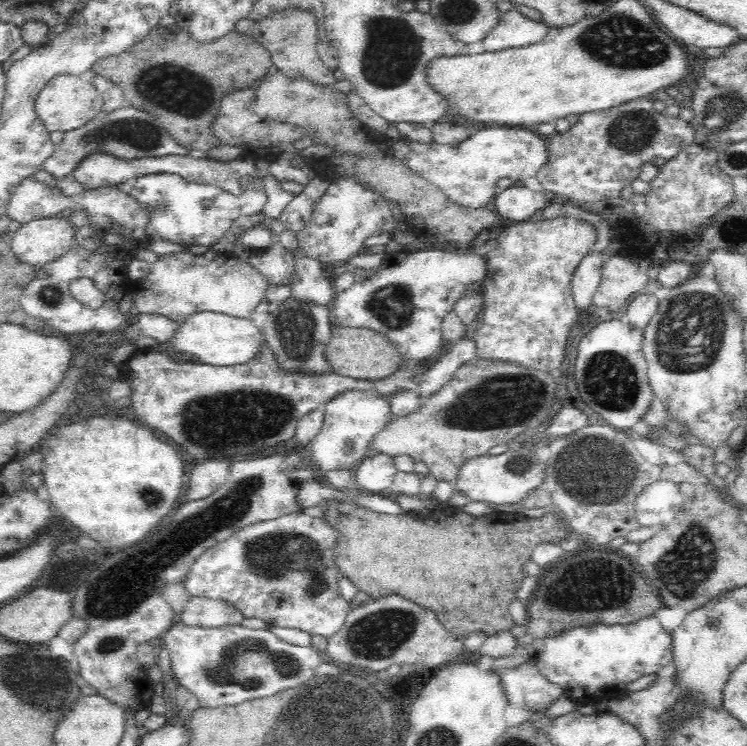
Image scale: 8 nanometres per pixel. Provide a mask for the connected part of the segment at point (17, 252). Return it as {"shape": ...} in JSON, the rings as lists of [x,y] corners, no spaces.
{"shape":[[[60,216],[32,220],[14,232],[11,250],[18,263],[40,269],[76,247],[75,230]]]}

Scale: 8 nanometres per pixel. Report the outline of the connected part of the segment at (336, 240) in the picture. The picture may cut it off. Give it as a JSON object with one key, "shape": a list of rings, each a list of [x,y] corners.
{"shape":[[[340,177],[326,190],[326,196],[314,206],[312,224],[296,233],[305,252],[321,264],[342,264],[360,255],[366,240],[374,234],[393,234],[396,220],[390,201],[358,181]]]}

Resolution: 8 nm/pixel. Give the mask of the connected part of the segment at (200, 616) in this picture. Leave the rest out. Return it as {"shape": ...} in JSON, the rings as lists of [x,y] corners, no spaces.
{"shape":[[[192,597],[177,620],[198,628],[224,628],[241,625],[244,618],[245,616],[230,603]]]}

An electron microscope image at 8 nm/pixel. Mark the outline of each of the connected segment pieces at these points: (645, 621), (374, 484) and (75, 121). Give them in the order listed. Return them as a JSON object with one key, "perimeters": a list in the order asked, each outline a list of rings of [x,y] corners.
{"perimeters":[[[[655,615],[643,616],[641,619],[635,620],[630,624],[592,624],[590,628],[574,628],[574,630],[565,630],[554,636],[548,636],[548,638],[543,639],[541,651],[538,653],[533,653],[533,660],[535,663],[536,670],[550,683],[563,688],[567,694],[574,696],[579,700],[596,700],[599,698],[601,701],[609,699],[617,699],[626,696],[629,692],[627,686],[632,684],[634,680],[642,678],[642,676],[648,676],[648,674],[657,674],[660,670],[667,668],[670,661],[673,660],[673,635],[670,634],[668,629],[665,629],[660,621],[655,617]]],[[[378,453],[355,467],[352,486],[354,490],[362,490],[362,494],[380,494],[389,490],[397,471],[392,456]]],[[[60,75],[44,86],[44,90],[36,98],[34,108],[48,132],[54,132],[54,130],[68,132],[80,128],[103,112],[103,96],[90,81],[84,82],[78,75]]]]}

